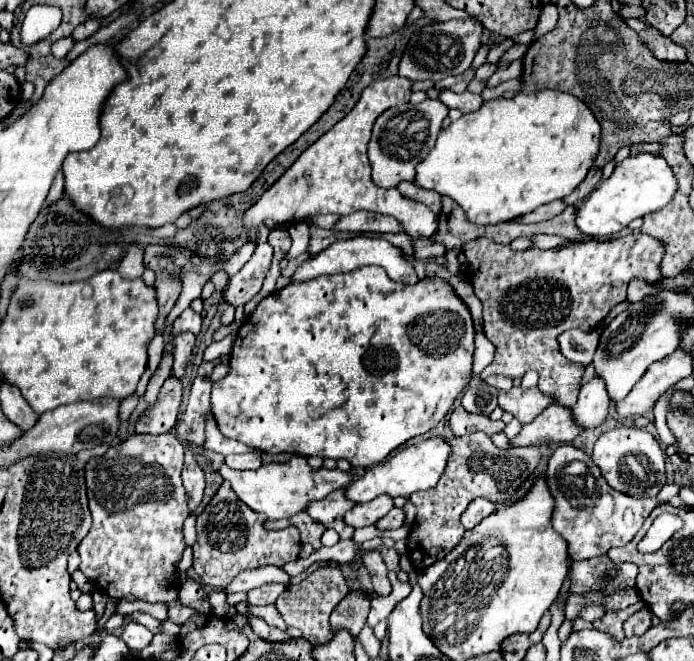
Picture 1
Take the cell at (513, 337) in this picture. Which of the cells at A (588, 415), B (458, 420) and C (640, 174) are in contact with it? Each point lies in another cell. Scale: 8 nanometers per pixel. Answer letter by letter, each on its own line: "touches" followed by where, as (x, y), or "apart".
A: touches (576, 398)
B: apart
C: touches (603, 239)

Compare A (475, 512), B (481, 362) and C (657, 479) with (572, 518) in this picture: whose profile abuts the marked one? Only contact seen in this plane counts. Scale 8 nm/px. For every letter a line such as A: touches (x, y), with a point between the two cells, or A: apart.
A: apart
B: apart
C: touches (616, 489)

